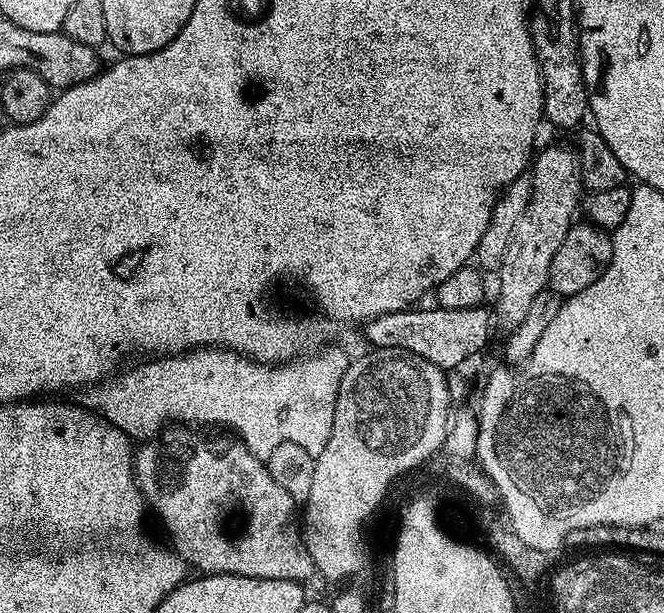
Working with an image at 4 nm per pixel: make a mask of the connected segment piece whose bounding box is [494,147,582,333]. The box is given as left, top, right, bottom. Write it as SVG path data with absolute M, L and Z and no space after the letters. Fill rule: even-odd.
M541 147L535 153L534 159L530 165L530 175L532 177L532 193L530 202L526 210L522 210L522 218L514 222L514 234L510 234L510 246L500 257L500 266L498 275L500 275L500 289L496 292L496 312L494 308L494 324L497 329L504 328L505 333L513 332L526 318L534 298L542 294L548 287L547 274L550 271L550 262L553 261L554 254L558 251L558 246L562 245L571 230L574 221L578 216L578 209L582 204L582 169L578 163L578 156L575 151L568 148L544 148Z

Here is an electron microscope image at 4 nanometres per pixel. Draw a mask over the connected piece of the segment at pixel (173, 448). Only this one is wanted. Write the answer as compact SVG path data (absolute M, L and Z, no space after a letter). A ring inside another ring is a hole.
M171 430L165 431L159 442L145 443L134 452L136 484L141 497L168 531L167 539L185 565L192 567L193 564L197 573L217 576L278 578L297 582L305 582L314 576L301 525L297 517L296 520L292 517L294 501L278 486L278 482L274 482L274 478L270 478L265 461L231 435L199 436L196 430L185 432L188 432L185 436L175 436Z

